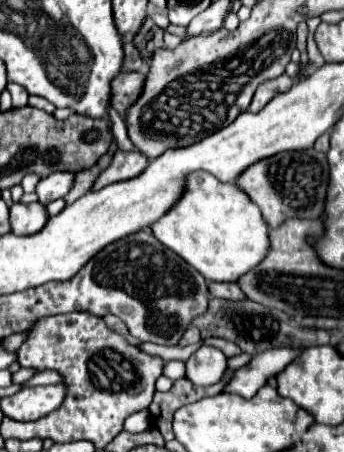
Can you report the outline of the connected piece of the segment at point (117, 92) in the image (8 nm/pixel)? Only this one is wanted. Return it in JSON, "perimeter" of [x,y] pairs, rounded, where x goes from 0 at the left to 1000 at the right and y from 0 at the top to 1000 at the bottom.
{"perimeter":[[[349,159],[331,177],[326,177],[326,226],[320,235],[337,239],[355,257],[366,252],[366,243],[384,235],[384,226],[395,226],[395,217],[413,204],[419,190],[419,159]]]}

